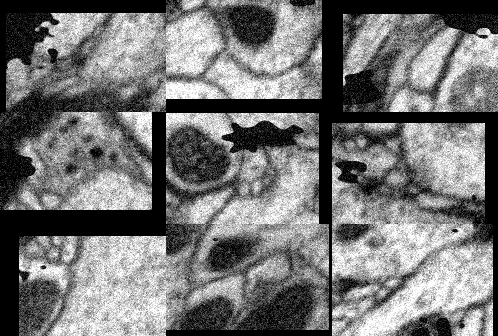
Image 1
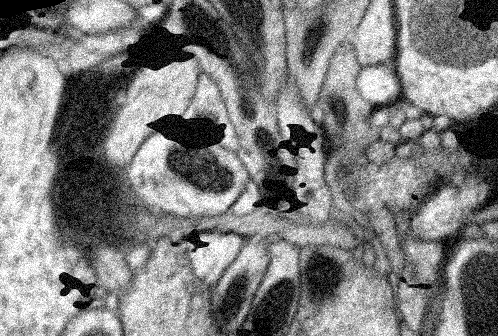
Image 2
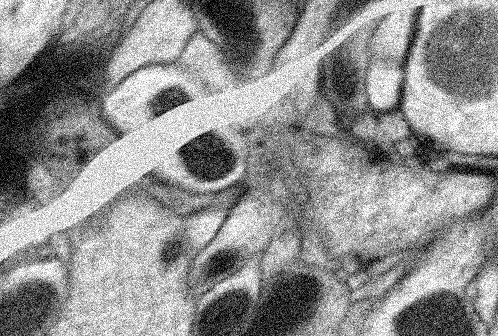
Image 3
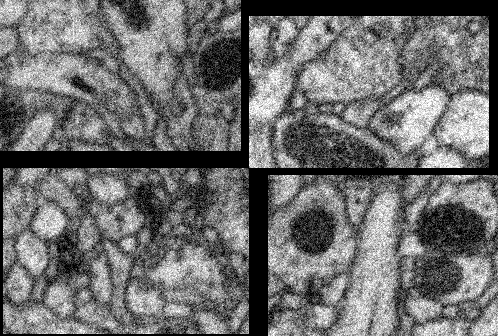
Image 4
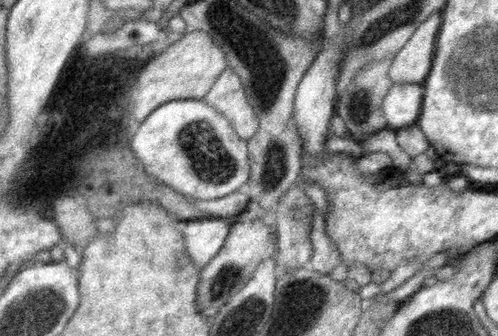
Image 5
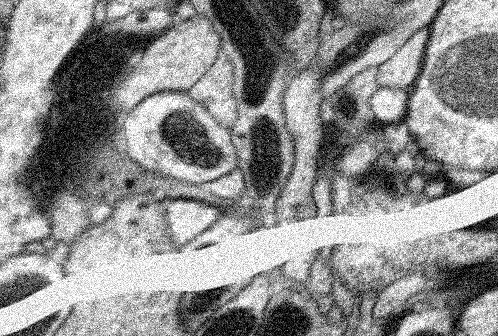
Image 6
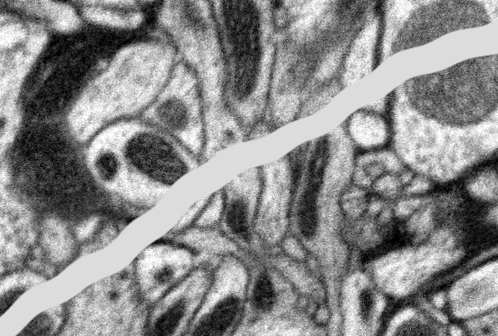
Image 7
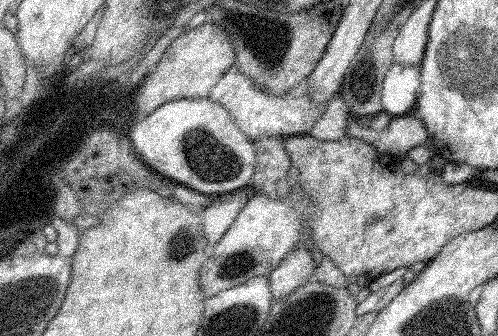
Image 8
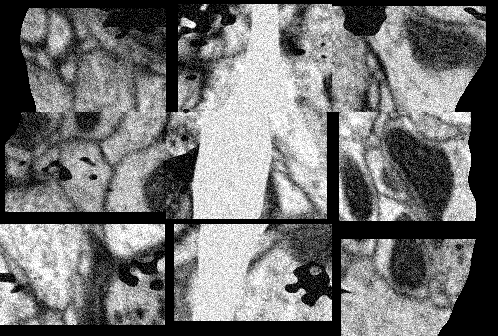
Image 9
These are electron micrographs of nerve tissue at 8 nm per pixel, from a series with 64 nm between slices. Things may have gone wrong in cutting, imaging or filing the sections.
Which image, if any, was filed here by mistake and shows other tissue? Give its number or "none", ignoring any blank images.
4

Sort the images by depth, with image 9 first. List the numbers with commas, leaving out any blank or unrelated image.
9, 1, 8, 3, 5, 6, 2, 7

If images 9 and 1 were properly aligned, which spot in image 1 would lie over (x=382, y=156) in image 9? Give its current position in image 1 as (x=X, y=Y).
(x=283, y=282)

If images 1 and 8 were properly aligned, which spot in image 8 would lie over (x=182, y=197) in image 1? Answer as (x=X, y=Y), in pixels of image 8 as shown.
(x=204, y=195)

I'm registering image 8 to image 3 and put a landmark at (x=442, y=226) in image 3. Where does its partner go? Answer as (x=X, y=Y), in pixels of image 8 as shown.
(x=451, y=243)

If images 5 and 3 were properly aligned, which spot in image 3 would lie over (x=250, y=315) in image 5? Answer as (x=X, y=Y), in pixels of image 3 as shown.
(x=234, y=303)

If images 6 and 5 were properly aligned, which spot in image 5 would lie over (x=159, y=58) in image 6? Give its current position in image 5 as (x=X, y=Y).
(x=160, y=73)

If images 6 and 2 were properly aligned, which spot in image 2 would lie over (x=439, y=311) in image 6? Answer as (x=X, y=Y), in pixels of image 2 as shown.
(x=482, y=229)

